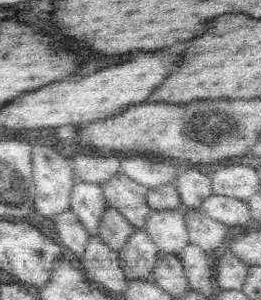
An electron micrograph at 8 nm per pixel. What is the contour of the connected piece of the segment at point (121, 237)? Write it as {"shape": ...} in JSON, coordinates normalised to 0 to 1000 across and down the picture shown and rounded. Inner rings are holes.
{"shape":[[[410,683],[402,707],[387,717],[372,783],[410,823],[464,840],[464,827],[479,820],[487,790],[510,773],[510,763],[513,757],[471,717]]]}

